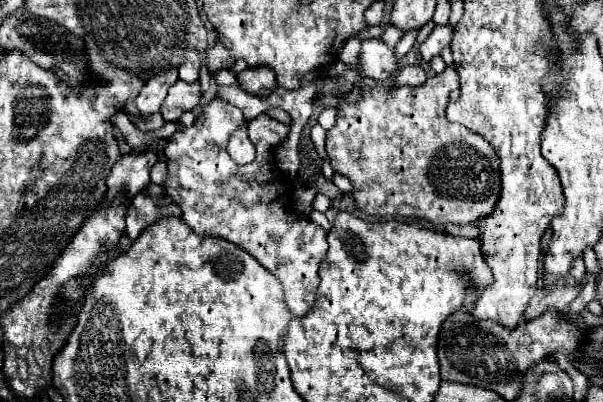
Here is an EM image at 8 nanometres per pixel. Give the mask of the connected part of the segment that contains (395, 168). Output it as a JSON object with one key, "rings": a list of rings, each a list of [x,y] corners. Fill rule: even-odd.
{"rings":[[[448,66],[442,74],[428,78],[420,86],[400,86],[394,90],[360,86],[362,98],[354,104],[338,96],[336,124],[326,134],[326,152],[334,172],[352,182],[352,196],[358,210],[368,216],[414,216],[438,226],[474,224],[494,212],[500,198],[500,158],[496,150],[480,134],[446,120],[450,92],[458,86],[458,74]]]}

